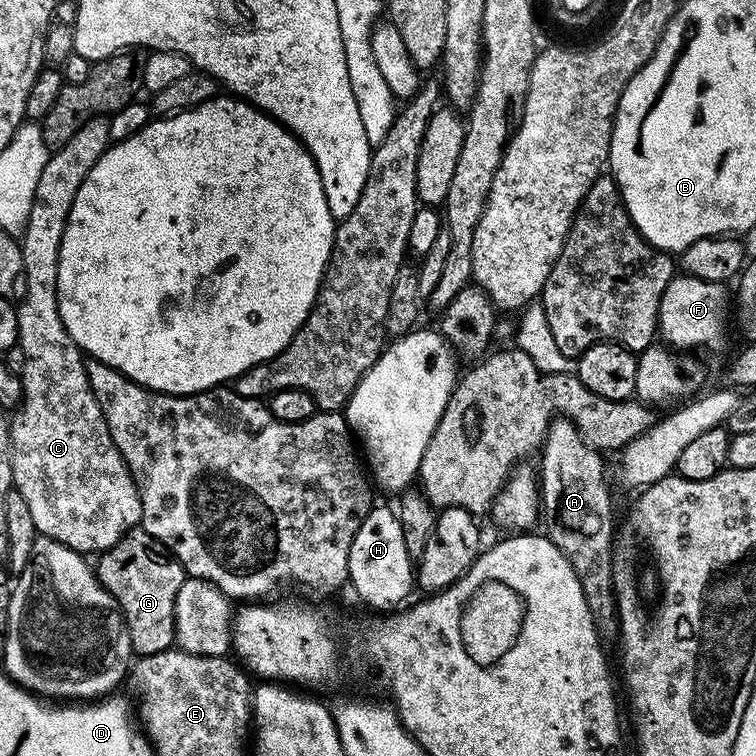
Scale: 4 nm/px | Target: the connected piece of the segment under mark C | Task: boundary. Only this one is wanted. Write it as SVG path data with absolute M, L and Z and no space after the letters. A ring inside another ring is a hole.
M96 117L91 119L90 122L84 123L78 132L74 134L74 137L70 138L69 142L66 142L65 146L55 149L49 155L46 167L43 168L42 174L38 177L38 187L34 189L34 203L30 205L30 218L26 222L22 235L19 237L20 249L22 250L22 266L24 267L24 291L18 300L18 334L20 335L18 347L24 355L24 370L22 373L24 398L20 402L20 407L15 409L14 415L10 420L12 426L10 430L10 446L12 447L12 461L14 462L12 483L14 491L22 494L22 498L26 498L26 506L30 506L30 514L34 518L34 526L37 533L41 537L65 544L68 548L72 548L81 554L89 554L88 552L99 554L110 546L114 546L123 536L128 534L131 528L135 528L140 524L140 515L142 514L142 502L140 501L134 478L130 474L122 454L118 454L118 450L110 438L110 430L106 426L106 418L102 418L102 410L94 398L94 390L90 390L90 382L86 374L85 353L80 351L80 348L74 342L74 338L70 338L70 334L58 314L58 294L56 293L58 254L62 246L62 234L66 230L66 222L70 218L70 206L74 206L74 198L78 198L78 186L82 186L82 182L86 182L86 174L90 174L90 170L94 170L94 162L98 162L98 158L102 158L105 149L110 146L108 121L107 117Z

